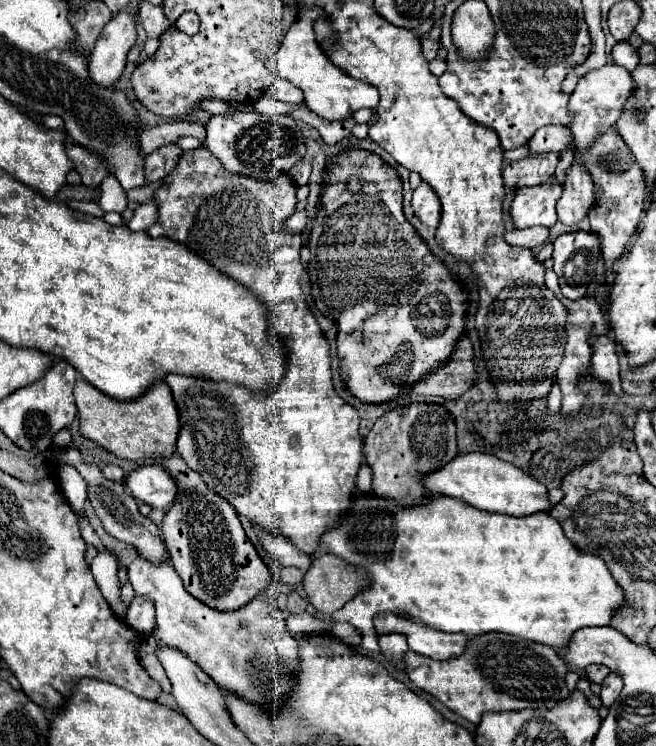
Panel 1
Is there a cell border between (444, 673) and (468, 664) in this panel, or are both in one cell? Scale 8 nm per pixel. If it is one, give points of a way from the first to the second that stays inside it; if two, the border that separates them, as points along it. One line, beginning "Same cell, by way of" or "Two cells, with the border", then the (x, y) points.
Same cell, by way of (456, 665)

